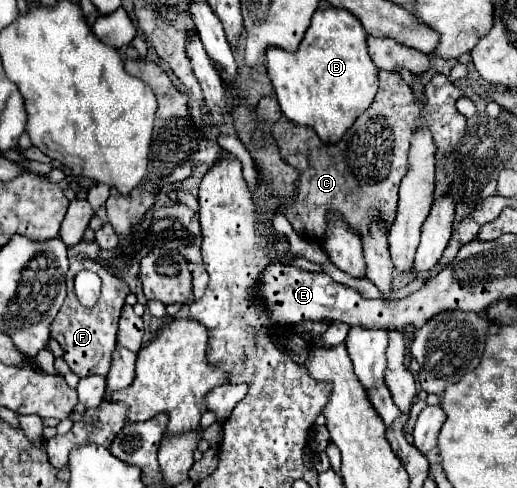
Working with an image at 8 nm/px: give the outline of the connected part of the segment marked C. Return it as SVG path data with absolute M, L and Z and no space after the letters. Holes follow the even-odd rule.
M379 72L379 92L373 104L355 120L347 134L333 146L323 146L319 138L307 126L297 126L289 122L275 98L261 98L255 114L259 124L267 124L271 140L277 144L281 158L293 166L299 174L295 186L295 198L291 208L281 212L291 222L297 234L323 242L327 230L327 216L331 212L341 214L341 218L355 230L361 238L367 236L369 226L377 220L379 226L389 232L395 222L397 212L397 190L399 182L407 174L407 156L411 148L411 136L419 128L427 128L433 134L437 146L437 172L435 184L447 178L445 160L451 152L457 152L459 142L469 132L465 116L455 108L455 102L463 98L463 90L455 86L445 74L433 74L431 82L423 90L425 102L415 98L415 92L403 82L397 72ZM373 212L377 214L373 216Z

